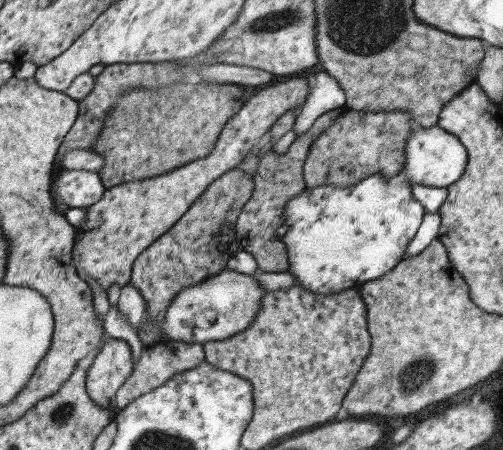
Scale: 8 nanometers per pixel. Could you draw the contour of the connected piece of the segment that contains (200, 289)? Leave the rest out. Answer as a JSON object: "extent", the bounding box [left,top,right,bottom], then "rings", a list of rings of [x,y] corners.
{"extent":[157,269,267,344],"rings":[[[223,269],[207,277],[204,282],[183,288],[167,307],[163,321],[159,321],[157,332],[161,332],[160,342],[178,341],[205,344],[215,340],[225,340],[239,334],[251,326],[257,312],[261,310],[261,298],[267,290],[261,287],[255,274],[247,275]]]}

